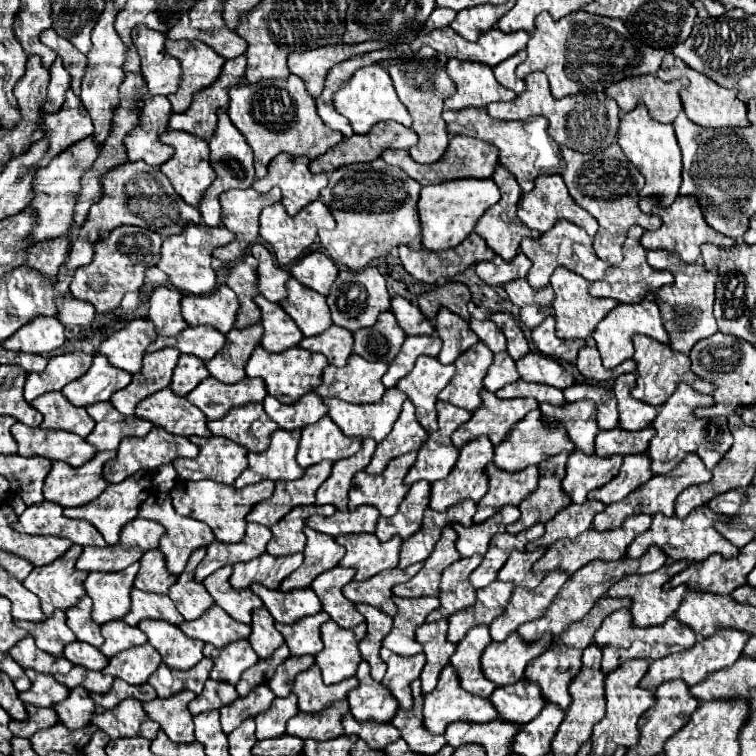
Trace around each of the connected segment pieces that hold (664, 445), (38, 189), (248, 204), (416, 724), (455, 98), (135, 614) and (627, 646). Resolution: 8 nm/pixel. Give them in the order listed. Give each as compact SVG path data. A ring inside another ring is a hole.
M680 383L676 393L660 407L660 413L652 423L652 427L656 429L656 435L654 435L654 439L650 441L650 447L648 447L648 455L652 459L652 471L654 473L672 471L684 459L684 455L688 455L688 453L700 455L700 459L704 461L704 465L708 469L716 467L716 463L732 447L732 435L728 431L726 417L698 419L694 415L696 407L710 407L712 403L714 403L712 395L698 393L688 383Z
M82 139L76 143L76 147L68 147L68 151L56 155L46 167L38 169L34 175L34 199L26 205L32 211L36 211L36 225L30 233L30 241L44 241L64 235L72 225L72 211L76 203L76 193L80 189L80 177L88 167L92 167L96 155L100 153L100 147L92 143L90 139Z
M252 187L250 189L230 189L220 195L222 205L222 223L236 235L228 247L214 249L214 257L230 263L238 261L246 251L248 245L252 245L258 239L258 217L266 205L272 205L280 201L280 189L274 187L268 193L258 193Z
M420 679L412 683L412 697L414 697L414 707L410 711L404 711L404 709L398 711L390 723L396 729L400 729L402 739L412 747L412 751L424 753L424 755L438 753L446 745L446 739L442 735L428 733L424 727L424 717L422 717L424 695L420 689Z
M450 59L446 71L456 85L456 93L446 99L448 109L486 107L488 103L512 101L516 97L514 91L502 87L496 81L492 67L484 63Z
M140 589L132 591L132 607L126 613L124 621L130 625L138 625L142 619L164 619L168 623L180 625L184 617L176 609L174 601L168 595L160 593L144 593Z
M618 609L616 613L608 615L600 629L596 631L596 643L602 647L602 669L604 673L614 671L622 661L626 659L648 659L650 663L656 659L662 659L674 651L684 651L696 643L696 633L690 631L684 623L680 623L676 617L668 619L668 623L662 623L660 627L632 627L632 613L630 609Z

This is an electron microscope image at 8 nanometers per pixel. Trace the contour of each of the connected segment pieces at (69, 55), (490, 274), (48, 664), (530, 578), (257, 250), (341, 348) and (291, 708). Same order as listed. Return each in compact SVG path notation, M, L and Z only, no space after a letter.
M44 31L40 35L40 41L50 47L64 63L64 69L70 73L70 87L76 95L80 95L80 79L84 77L84 67L86 67L86 55L76 51L66 39L60 39L54 31Z
M520 251L512 261L504 261L500 255L496 255L490 261L476 263L476 273L480 279L484 279L488 285L504 285L512 279L526 277L530 269L530 261Z
M26 635L22 641L18 641L10 651L12 659L22 665L24 669L34 669L38 673L50 673L50 675L56 675L56 673L68 673L72 669L72 663L60 655L60 657L54 657L50 653L44 653L36 647L34 643L34 637L32 635Z
M542 549L538 551L512 551L510 559L506 561L506 565L500 569L498 579L500 581L512 581L516 583L516 587L536 587L542 583L544 575L536 575L532 571L534 561L538 561L542 555Z
M256 243L250 247L250 253L258 259L258 291L268 299L268 301L280 301L284 299L286 293L286 281L290 279L290 273L286 267L278 265L272 253L262 245Z
M332 325L316 337L304 337L298 343L298 347L312 353L322 353L330 365L344 367L344 363L352 355L352 333L344 331L342 327Z
M290 693L288 697L282 697L282 699L276 697L266 711L262 711L260 715L254 717L256 719L258 741L284 735L288 719L292 719L298 713L298 703L296 701L298 699L296 699L294 693Z

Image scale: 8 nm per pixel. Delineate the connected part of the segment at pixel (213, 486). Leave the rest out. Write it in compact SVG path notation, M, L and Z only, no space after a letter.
M204 479L204 481L178 481L174 485L174 489L170 491L170 495L172 495L172 505L174 505L178 515L192 517L192 519L208 523L218 541L238 543L238 541L244 539L244 533L246 533L246 515L250 513L250 509L256 503L260 503L262 499L272 497L274 485L276 483L266 479L266 481L254 483L254 485L248 485L248 487L236 491L232 485L220 485L220 483L210 481L210 479Z

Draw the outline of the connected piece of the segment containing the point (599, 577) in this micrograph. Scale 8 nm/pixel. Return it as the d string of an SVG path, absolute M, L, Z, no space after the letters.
M652 545L640 559L628 559L628 557L618 559L618 561L600 561L600 559L596 559L596 561L588 563L588 567L582 567L580 571L576 571L576 575L572 575L572 577L562 585L562 589L556 593L556 599L554 599L552 605L546 609L546 613L544 613L540 619L534 619L534 621L528 621L528 623L520 625L520 627L518 627L518 633L520 633L526 641L536 641L536 639L540 639L540 635L544 635L546 631L550 631L552 635L560 635L560 633L564 633L564 631L570 627L570 623L580 621L580 619L596 605L596 601L598 601L616 581L620 581L622 577L632 575L632 573L642 573L642 575L644 575L644 573L652 573L652 571L660 569L660 567L666 563L666 559L668 559L668 557L664 557L664 551L662 551L660 547L656 547L656 545Z

